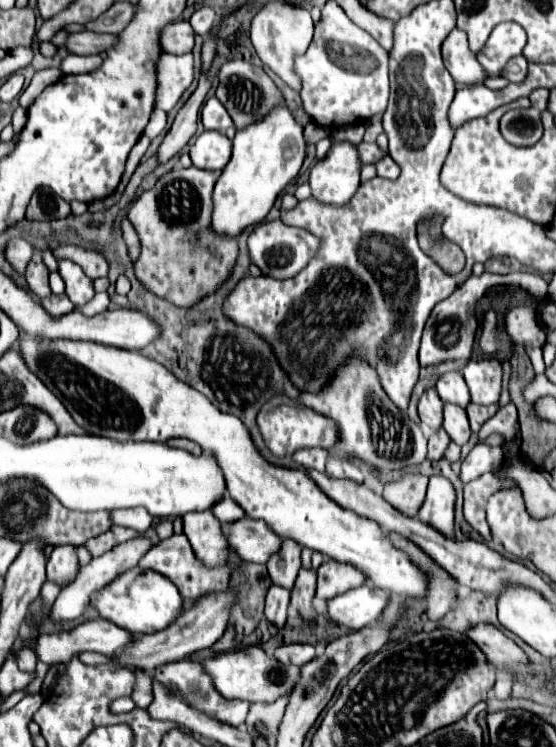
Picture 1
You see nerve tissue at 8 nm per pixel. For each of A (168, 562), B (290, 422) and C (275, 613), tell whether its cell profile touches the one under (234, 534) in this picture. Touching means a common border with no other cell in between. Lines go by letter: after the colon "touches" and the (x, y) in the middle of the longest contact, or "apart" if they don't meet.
A: touches (236, 551)
B: apart
C: apart

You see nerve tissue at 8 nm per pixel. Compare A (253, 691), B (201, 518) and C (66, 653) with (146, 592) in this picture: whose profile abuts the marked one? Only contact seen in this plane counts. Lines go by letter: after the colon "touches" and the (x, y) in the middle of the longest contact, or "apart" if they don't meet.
A: apart
B: apart
C: touches (116, 624)

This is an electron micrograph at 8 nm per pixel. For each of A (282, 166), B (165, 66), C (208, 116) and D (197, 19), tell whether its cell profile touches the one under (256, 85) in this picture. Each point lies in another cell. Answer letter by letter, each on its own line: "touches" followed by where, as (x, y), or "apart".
A: touches (262, 118)
B: apart
C: touches (226, 109)
D: apart

